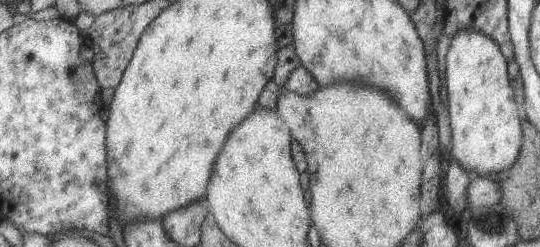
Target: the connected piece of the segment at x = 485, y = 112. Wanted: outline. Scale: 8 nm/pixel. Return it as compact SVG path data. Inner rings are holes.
M462 29L449 38L449 47L444 58L444 80L447 88L449 126L451 141L449 154L466 172L474 172L482 177L490 174L503 174L518 158L522 144L521 108L515 101L507 75L507 60L499 46L485 34L472 29Z

